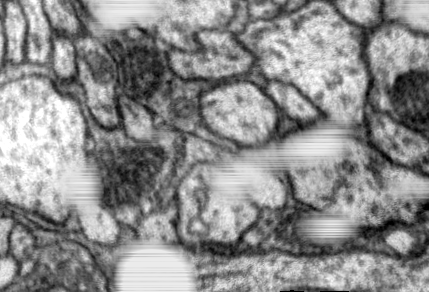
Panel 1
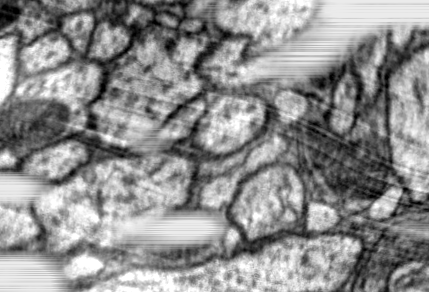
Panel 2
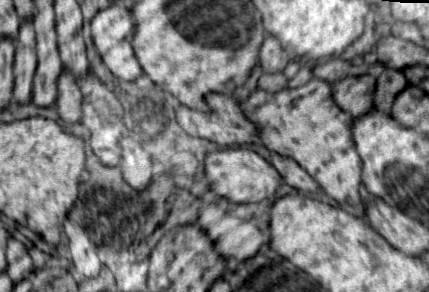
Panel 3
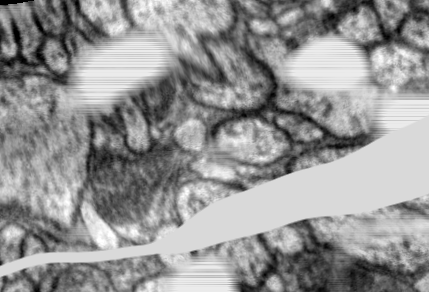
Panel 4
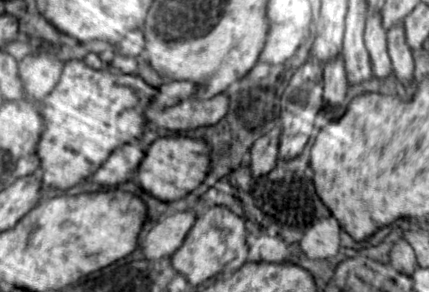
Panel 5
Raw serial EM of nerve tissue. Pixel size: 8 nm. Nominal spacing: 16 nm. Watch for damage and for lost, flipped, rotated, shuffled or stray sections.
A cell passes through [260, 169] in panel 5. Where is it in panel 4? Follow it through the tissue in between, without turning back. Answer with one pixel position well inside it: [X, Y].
[135, 126]

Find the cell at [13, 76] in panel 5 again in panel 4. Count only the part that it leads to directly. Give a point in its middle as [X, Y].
[394, 9]

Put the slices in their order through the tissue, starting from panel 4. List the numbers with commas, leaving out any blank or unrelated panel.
4, 2, 3, 1, 5

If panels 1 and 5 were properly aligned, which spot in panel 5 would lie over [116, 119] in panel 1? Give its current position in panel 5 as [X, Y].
[282, 149]

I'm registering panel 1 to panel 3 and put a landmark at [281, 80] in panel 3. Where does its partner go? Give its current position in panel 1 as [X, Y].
[275, 7]

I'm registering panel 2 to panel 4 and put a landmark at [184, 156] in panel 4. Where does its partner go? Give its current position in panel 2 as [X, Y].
[294, 131]

